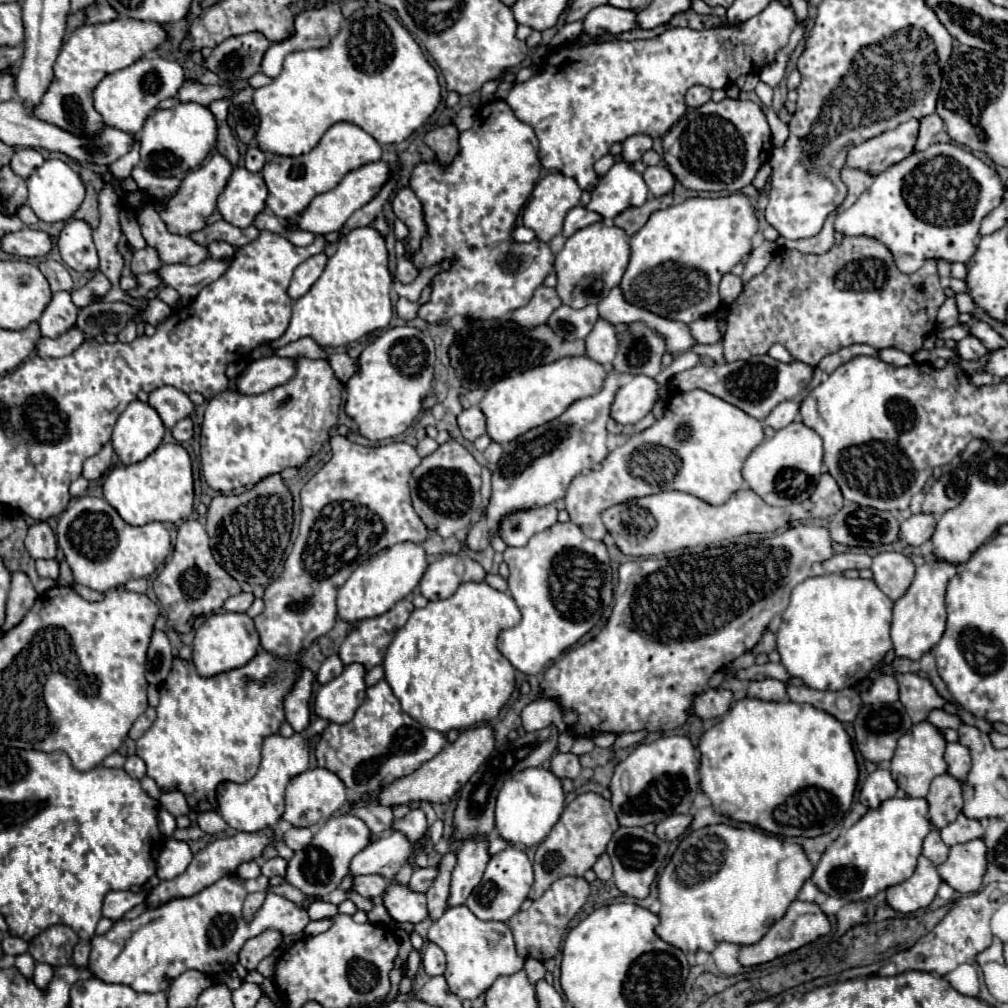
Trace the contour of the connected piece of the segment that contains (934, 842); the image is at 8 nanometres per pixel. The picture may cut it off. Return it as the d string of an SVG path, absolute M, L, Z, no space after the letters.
M932 829L932 831L926 835L926 839L924 839L922 855L928 857L934 865L940 865L940 863L946 861L948 851L950 851L950 847L940 839L940 831L938 831L938 829Z

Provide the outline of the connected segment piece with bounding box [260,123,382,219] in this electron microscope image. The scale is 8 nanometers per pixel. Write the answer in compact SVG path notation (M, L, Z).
M336 123L324 133L320 143L310 153L300 157L282 157L282 155L268 157L266 165L260 171L268 187L266 207L270 207L272 213L280 219L296 217L310 205L310 201L316 195L334 189L346 173L358 169L360 165L380 161L380 157L382 157L382 147L372 135L368 135L358 125Z

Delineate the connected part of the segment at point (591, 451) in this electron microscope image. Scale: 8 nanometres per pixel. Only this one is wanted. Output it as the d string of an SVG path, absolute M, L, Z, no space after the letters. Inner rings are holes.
M612 369L600 393L574 401L558 419L534 427L522 437L504 445L504 455L492 471L492 497L486 509L486 517L474 523L466 539L470 549L484 549L490 543L490 537L498 531L498 523L506 513L514 509L542 507L554 503L556 499L562 499L570 481L578 473L604 461L608 453L606 421L610 419L614 395L620 389L620 375L620 371Z

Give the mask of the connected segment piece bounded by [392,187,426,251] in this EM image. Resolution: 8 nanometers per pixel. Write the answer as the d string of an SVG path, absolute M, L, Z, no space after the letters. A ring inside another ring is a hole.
M406 187L396 193L392 207L394 207L396 217L400 221L404 221L406 227L410 229L410 247L412 247L412 251L416 251L420 237L424 237L424 233L426 233L426 225L422 221L422 203L414 195L414 191L410 187Z

